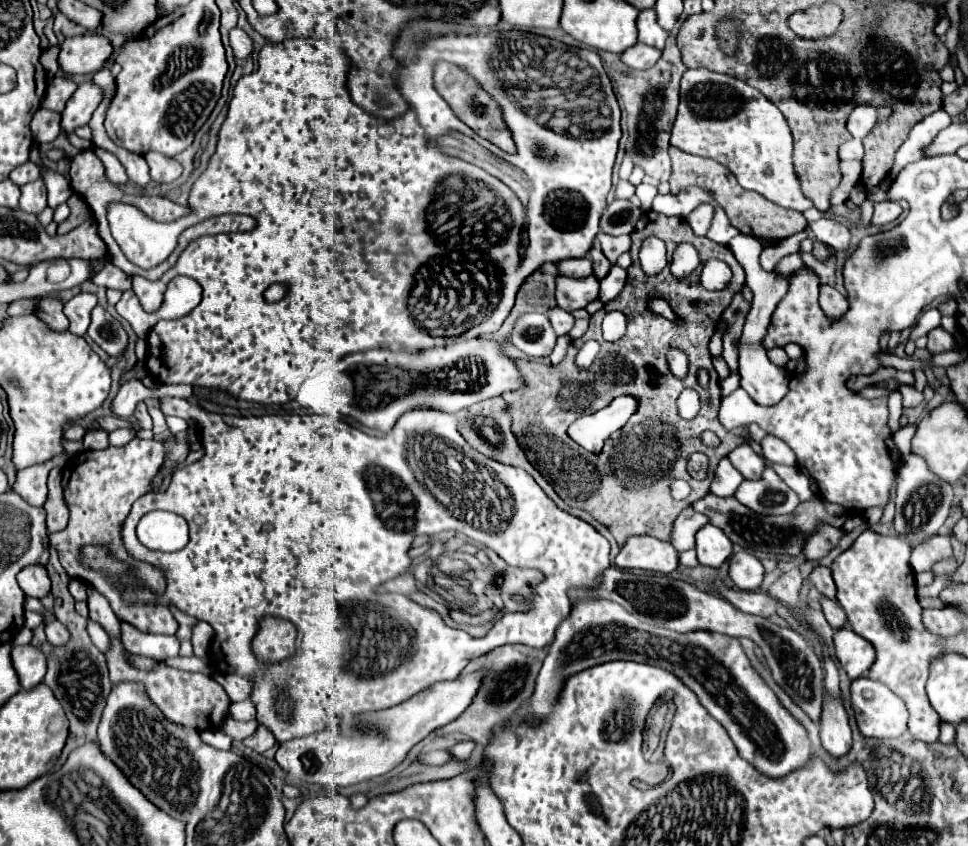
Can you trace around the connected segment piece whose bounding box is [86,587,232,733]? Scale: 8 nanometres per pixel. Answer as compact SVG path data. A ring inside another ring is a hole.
M92 587L88 589L88 609L90 609L90 619L100 623L108 637L110 637L110 649L106 651L106 661L108 661L108 669L110 669L110 681L112 683L124 683L124 681L132 681L132 683L142 683L146 687L148 697L160 707L160 711L174 723L184 725L184 727L192 727L198 733L202 731L218 731L224 725L224 719L228 717L228 709L232 705L230 697L226 695L226 691L222 689L222 685L218 685L212 677L204 675L204 673L188 673L188 671L180 671L174 667L168 667L164 663L158 663L154 669L144 671L144 669L136 669L130 665L128 657L124 655L124 647L122 647L122 629L120 623L116 619L116 615L112 615L112 609L108 607L108 601Z

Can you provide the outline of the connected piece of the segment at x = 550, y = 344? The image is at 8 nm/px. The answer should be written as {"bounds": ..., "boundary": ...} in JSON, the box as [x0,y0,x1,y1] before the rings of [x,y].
{"bounds":[512,313,556,357],"boundary":[[[526,313],[522,315],[512,331],[514,347],[518,347],[528,357],[548,357],[556,345],[556,333],[542,313]]]}

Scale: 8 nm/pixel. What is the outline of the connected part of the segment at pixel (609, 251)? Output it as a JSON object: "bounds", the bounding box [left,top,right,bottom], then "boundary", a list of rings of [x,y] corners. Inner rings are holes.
{"bounds":[598,233,630,265],"boundary":[[[598,233],[598,243],[602,245],[602,253],[606,255],[606,259],[614,265],[618,255],[630,249],[630,235],[606,235],[606,233]]]}

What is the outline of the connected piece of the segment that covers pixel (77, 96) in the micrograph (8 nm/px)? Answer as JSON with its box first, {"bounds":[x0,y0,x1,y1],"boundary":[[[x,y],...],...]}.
{"bounds":[61,83,104,133],"boundary":[[[82,83],[76,93],[68,99],[66,109],[61,114],[61,127],[64,132],[73,133],[77,127],[82,127],[90,121],[94,109],[102,103],[104,91],[94,83]]]}

